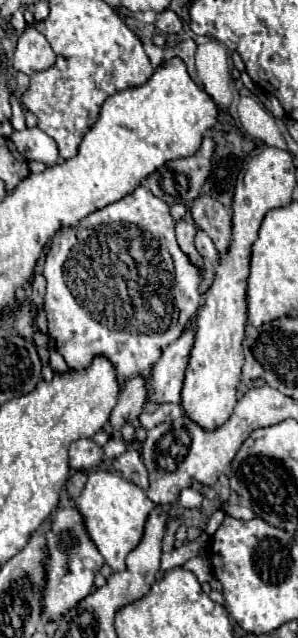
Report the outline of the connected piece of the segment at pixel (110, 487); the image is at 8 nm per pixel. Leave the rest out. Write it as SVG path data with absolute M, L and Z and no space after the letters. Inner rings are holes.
M94 470L88 474L88 482L82 490L82 494L74 500L76 508L80 510L84 518L84 526L88 530L88 536L104 556L106 564L118 572L126 568L126 556L132 552L144 532L144 522L148 514L154 508L154 502L144 494L142 488L122 478L118 472L108 470Z

